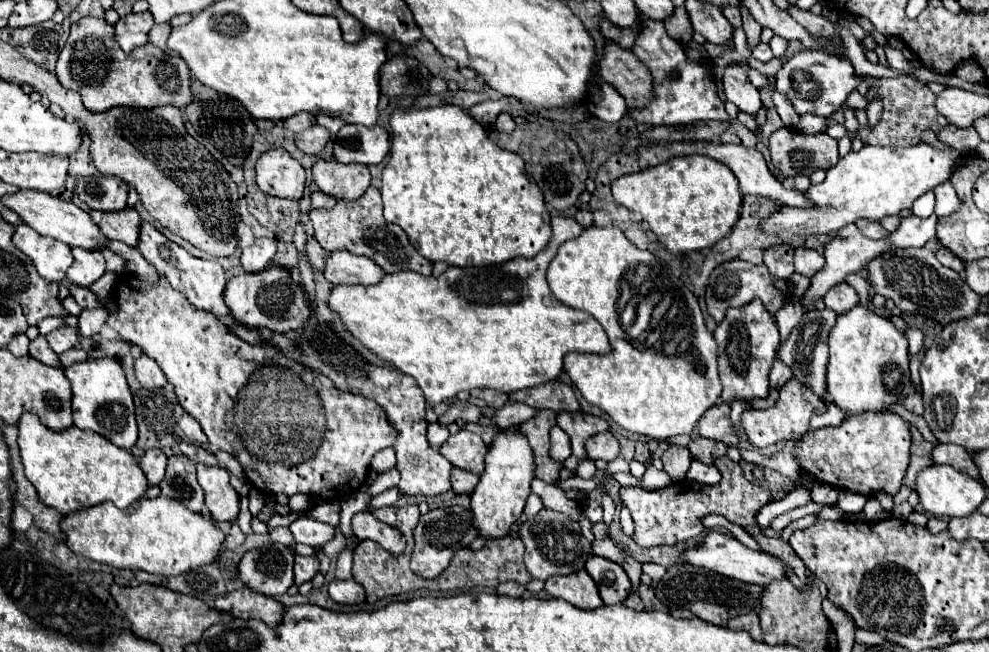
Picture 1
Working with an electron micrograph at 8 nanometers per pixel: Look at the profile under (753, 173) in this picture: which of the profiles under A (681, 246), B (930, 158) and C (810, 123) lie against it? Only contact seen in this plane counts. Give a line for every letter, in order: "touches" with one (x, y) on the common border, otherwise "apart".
A: touches (734, 176)
B: touches (799, 207)
C: apart

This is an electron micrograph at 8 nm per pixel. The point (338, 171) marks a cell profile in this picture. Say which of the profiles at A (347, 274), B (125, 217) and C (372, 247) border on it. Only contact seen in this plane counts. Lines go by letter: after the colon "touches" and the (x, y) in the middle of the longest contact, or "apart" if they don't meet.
A: apart
B: apart
C: touches (354, 200)

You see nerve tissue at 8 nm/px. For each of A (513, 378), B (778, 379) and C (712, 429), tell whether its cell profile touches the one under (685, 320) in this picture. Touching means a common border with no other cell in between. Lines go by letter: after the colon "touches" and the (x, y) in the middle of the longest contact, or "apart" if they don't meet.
A: touches (575, 308)
B: apart
C: touches (704, 413)

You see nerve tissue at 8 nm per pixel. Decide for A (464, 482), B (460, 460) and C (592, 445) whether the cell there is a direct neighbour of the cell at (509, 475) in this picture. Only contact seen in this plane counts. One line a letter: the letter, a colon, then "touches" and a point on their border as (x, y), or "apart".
A: touches (476, 485)
B: touches (484, 461)
C: apart

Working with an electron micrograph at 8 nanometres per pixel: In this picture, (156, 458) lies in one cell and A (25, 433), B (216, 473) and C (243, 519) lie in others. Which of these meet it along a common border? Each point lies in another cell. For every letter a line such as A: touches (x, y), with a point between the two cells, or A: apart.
A: touches (143, 473)
B: apart
C: apart

